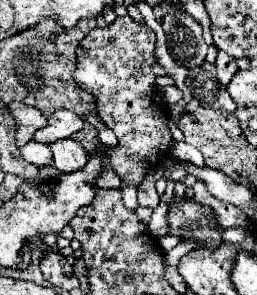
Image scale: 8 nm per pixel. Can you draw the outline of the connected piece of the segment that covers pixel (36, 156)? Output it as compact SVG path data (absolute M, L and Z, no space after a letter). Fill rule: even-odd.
M29 141L27 145L23 145L19 149L21 157L25 161L29 161L31 165L35 167L45 167L45 165L53 165L53 157L51 157L51 149L49 145L45 143L35 143L35 141Z

